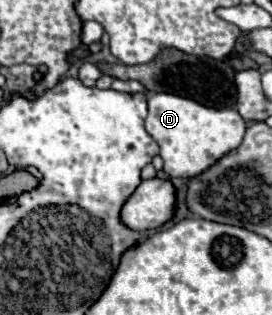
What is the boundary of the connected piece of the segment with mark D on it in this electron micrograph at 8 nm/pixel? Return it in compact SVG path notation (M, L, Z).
M161 92L149 96L149 114L145 118L145 128L161 148L159 156L165 162L163 170L171 178L195 178L197 174L209 170L213 162L237 150L245 136L247 124L233 108L205 108L195 100Z

